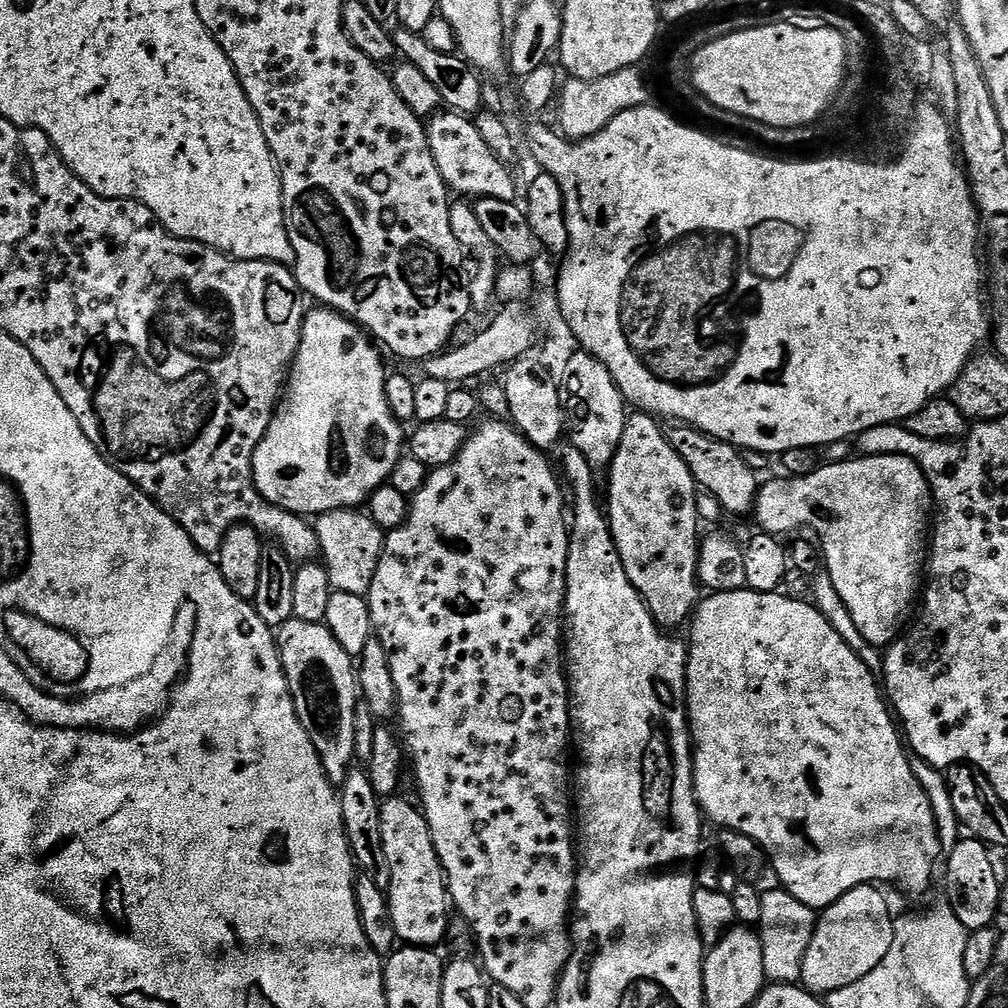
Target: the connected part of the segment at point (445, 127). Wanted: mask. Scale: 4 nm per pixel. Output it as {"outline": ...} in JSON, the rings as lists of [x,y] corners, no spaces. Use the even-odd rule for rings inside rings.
{"outline":[[[441,110],[427,121],[426,131],[428,134],[428,145],[432,151],[434,162],[438,166],[438,170],[442,174],[445,184],[453,193],[459,194],[464,198],[498,198],[499,200],[515,201],[516,184],[512,181],[509,165],[503,164],[499,158],[492,153],[490,146],[486,146],[486,142],[482,142],[482,134],[478,134],[475,123],[467,115],[451,110]]]}

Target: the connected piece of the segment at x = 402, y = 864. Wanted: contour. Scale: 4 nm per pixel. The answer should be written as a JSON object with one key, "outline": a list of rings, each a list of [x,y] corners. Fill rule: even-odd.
{"outline":[[[395,794],[380,806],[382,846],[386,850],[386,862],[390,862],[390,886],[386,889],[389,916],[393,919],[397,941],[408,946],[432,948],[448,934],[448,886],[423,811],[401,796]]]}

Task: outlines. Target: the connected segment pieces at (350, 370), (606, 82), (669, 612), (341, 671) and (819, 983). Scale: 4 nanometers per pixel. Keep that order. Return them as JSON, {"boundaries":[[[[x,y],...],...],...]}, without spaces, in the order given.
{"boundaries":[[[[316,306],[313,312],[311,309],[305,315],[300,345],[286,377],[286,395],[282,402],[276,405],[270,426],[262,442],[256,447],[256,453],[252,459],[252,477],[256,479],[256,488],[260,491],[260,495],[265,496],[269,502],[278,505],[279,508],[285,508],[287,512],[292,512],[296,516],[317,518],[324,512],[334,511],[336,508],[359,509],[361,505],[372,499],[373,494],[379,488],[385,487],[391,481],[394,466],[399,462],[406,448],[406,432],[404,436],[403,430],[400,429],[403,428],[401,421],[392,417],[392,411],[386,402],[386,371],[384,372],[384,360],[380,357],[379,351],[381,352],[381,349],[374,343],[373,337],[355,320],[345,316],[342,312],[337,312],[327,306]]],[[[627,68],[603,78],[584,80],[569,77],[558,94],[559,131],[571,140],[584,140],[600,133],[606,125],[628,109],[645,107],[651,103],[650,92],[642,78],[641,69]]],[[[637,411],[632,415],[627,417],[624,433],[622,434],[622,442],[614,454],[612,465],[606,470],[606,476],[608,476],[608,504],[606,500],[608,528],[612,531],[612,537],[616,543],[616,549],[618,550],[618,558],[622,558],[622,566],[626,570],[626,578],[630,578],[634,590],[638,590],[638,594],[644,600],[645,606],[650,610],[654,622],[661,630],[676,630],[672,628],[678,627],[679,624],[687,625],[689,623],[690,617],[692,613],[695,612],[696,605],[702,596],[702,588],[697,581],[700,560],[700,543],[702,539],[702,531],[700,532],[700,504],[696,501],[698,485],[695,478],[690,474],[686,462],[682,462],[682,458],[674,450],[674,446],[670,446],[665,429],[663,427],[659,428],[659,426],[656,425],[659,424],[657,417],[642,411]]],[[[293,618],[278,629],[275,637],[286,682],[294,698],[294,710],[298,710],[302,726],[306,726],[306,734],[310,734],[314,750],[318,750],[318,758],[329,782],[339,786],[348,777],[348,771],[356,760],[354,714],[358,703],[358,668],[354,657],[342,650],[338,638],[330,634],[325,623],[302,622]]],[[[863,884],[838,898],[829,908],[823,909],[815,921],[808,938],[808,949],[804,960],[800,963],[800,980],[803,987],[813,994],[827,994],[837,992],[846,986],[854,986],[858,978],[866,978],[886,954],[890,954],[890,946],[894,942],[896,925],[894,923],[894,912],[888,909],[888,900],[879,892],[879,887]]]]}

